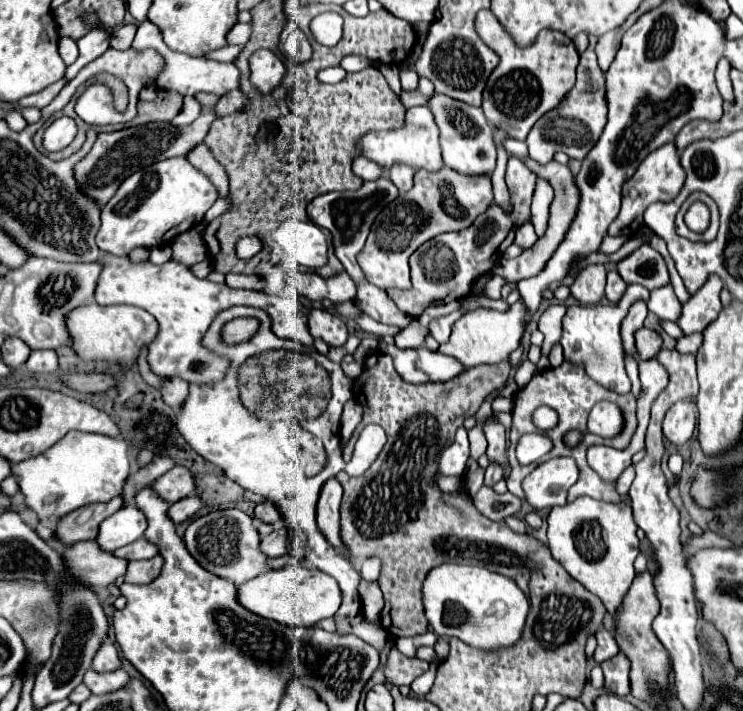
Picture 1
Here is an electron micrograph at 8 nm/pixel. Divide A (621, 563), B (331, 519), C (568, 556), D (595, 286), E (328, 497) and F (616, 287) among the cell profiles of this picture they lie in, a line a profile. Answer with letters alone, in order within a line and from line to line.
A C
B E
D
F

